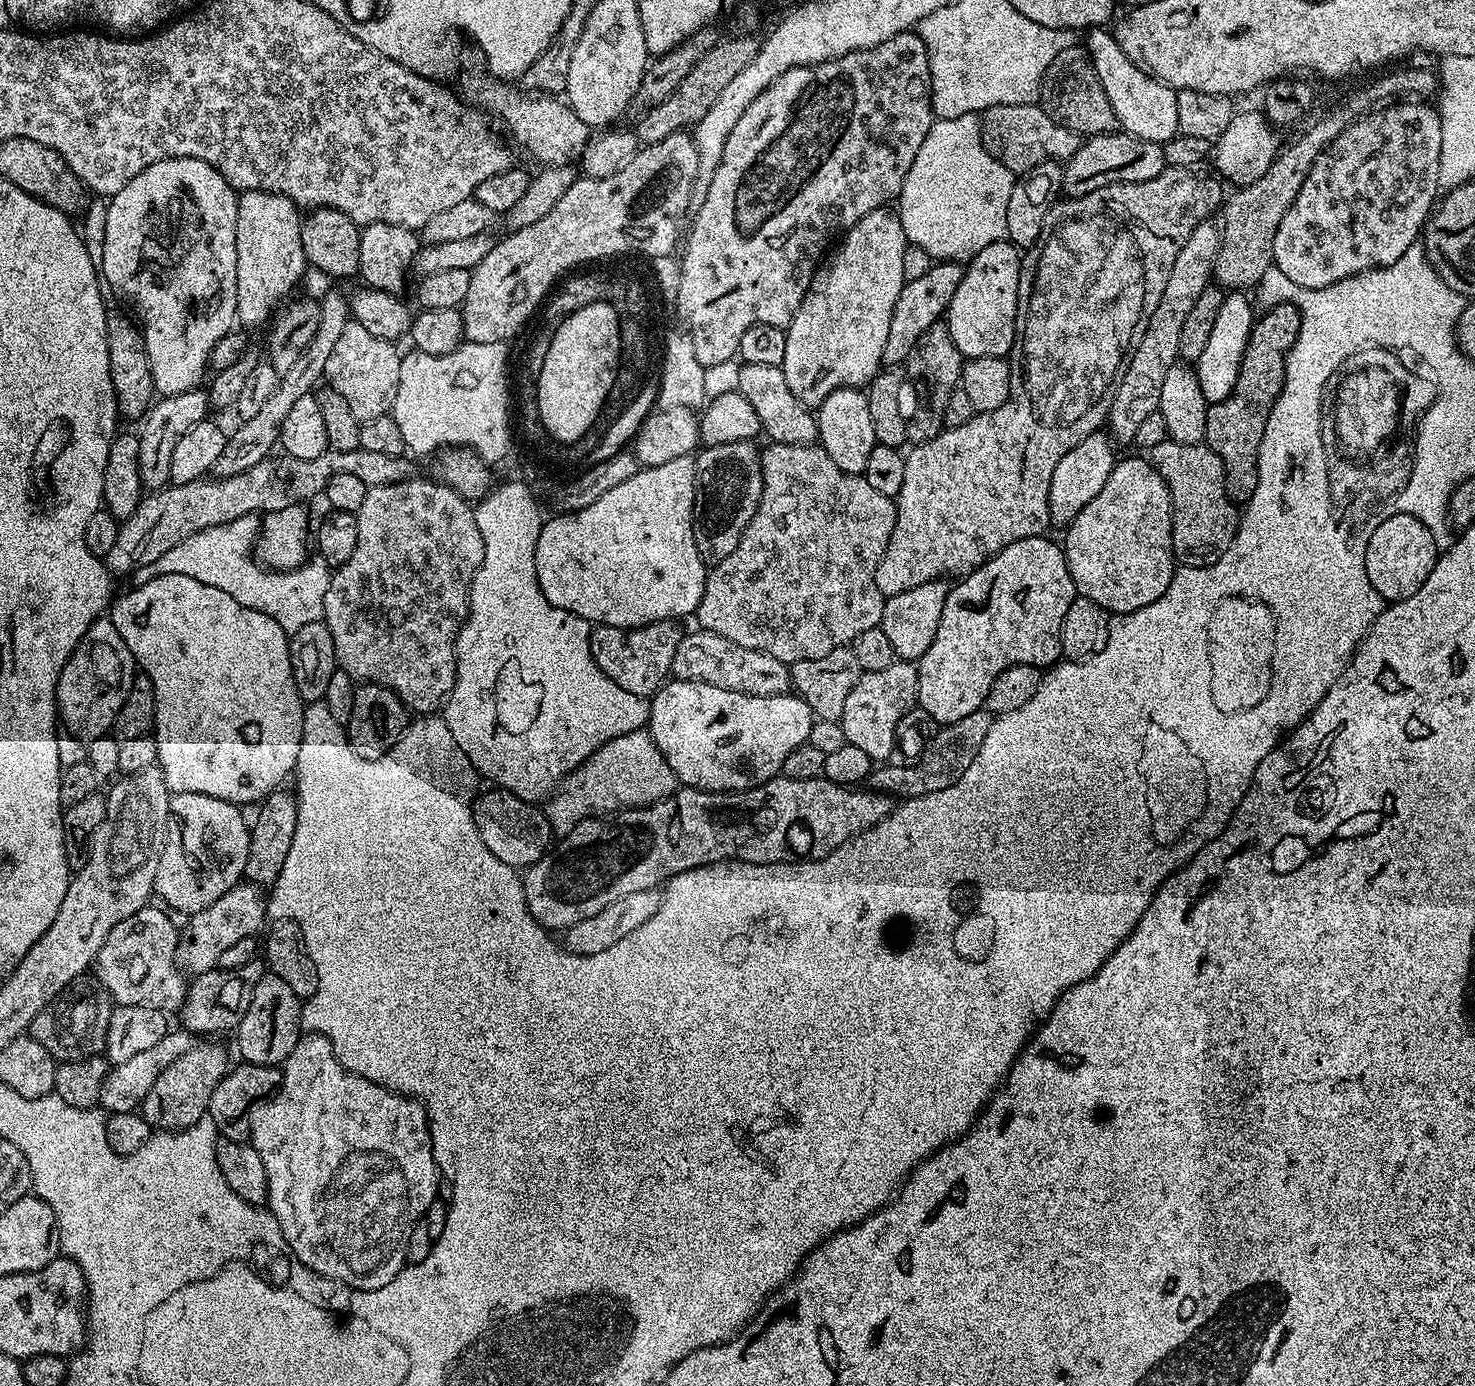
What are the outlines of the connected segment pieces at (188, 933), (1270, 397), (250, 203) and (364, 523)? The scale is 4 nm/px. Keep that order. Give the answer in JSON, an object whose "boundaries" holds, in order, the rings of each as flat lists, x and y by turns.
{"boundaries":[[[241,882,233,886,229,892,222,894,218,902,214,902,206,910,195,913,188,924,188,929,183,929,183,939,177,943,176,959,179,967,185,973,195,974,208,972,219,965,222,953,234,942,247,936,256,936,259,928,264,924,266,917,266,904,262,899,261,889,251,882]],[[1275,304,1263,313,1265,316,1255,321,1252,333,1246,342,1246,350,1242,354,1242,366,1238,370,1238,380,1234,382,1234,390,1222,402,1209,404,1206,414,1206,434,1204,443,1218,458,1222,458,1224,467,1224,489,1237,506,1247,505,1248,499,1258,486,1258,446,1262,446,1262,434,1266,430,1266,418,1270,418,1270,410,1284,381,1284,357,1294,346,1296,336,1300,332,1300,312,1293,304]],[[250,190,240,192,236,201,238,206,238,222,236,223,236,249,238,250,238,266,236,267,236,320,244,323,245,329,255,324,267,325,274,313,281,307,284,295,292,287,301,283,304,270,308,264,306,254,302,250,300,226,302,212,295,202,286,198,281,192,263,192]],[[409,478,402,482,370,488,366,499,362,501,362,506,354,515,358,522,358,543,354,545,354,554,350,554,349,560,341,568,332,572,332,581,326,590,324,603,323,621,330,630,330,638,334,638,338,668,352,676,356,682,380,684,384,688,389,688,404,703,404,707,413,713,435,713,443,705,456,681,456,639,460,633,460,627,468,618,468,592,472,589,472,580,476,577,476,572,480,569,480,563,484,557,482,530,478,530,473,505,463,496,459,496,453,488,447,488,435,479]]]}

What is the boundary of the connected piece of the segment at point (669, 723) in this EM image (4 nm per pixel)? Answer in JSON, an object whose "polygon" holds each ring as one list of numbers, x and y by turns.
{"polygon":[[672,678,651,697,646,731,681,785,703,792,742,792,781,775,790,750,808,743,813,719,810,706,795,694,747,696,702,680]]}

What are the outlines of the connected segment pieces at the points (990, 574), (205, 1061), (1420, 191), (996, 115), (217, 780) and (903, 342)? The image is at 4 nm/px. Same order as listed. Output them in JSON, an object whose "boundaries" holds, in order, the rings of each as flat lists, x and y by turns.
{"boundaries":[[[1047,535,1022,538,949,587,938,634,934,634,934,642,930,642,930,650,922,654,916,670,918,707,937,725,957,724,962,718,981,711,990,686,994,686,994,678,998,678,1002,670,1015,664,1051,666,1061,659,1062,622,1078,593,1070,578,1063,547,1048,539]],[[193,1043,186,1054,176,1056,174,1062,158,1074,158,1082,150,1086,146,1098,140,1103,140,1115,156,1130,179,1132,181,1128,194,1126,207,1113,210,1094,229,1067,228,1052,222,1045]],[[1409,98,1403,102,1393,102,1374,108,1364,116,1357,118,1346,130,1342,130,1342,134,1338,134,1338,138,1334,138,1326,146,1324,152,1320,153,1320,157,1314,162,1306,182,1302,182,1302,190,1298,190,1290,210,1286,210,1282,222,1278,222,1278,234,1274,234,1272,263,1275,268,1282,270,1282,274,1286,274,1286,278,1290,278,1290,282,1294,282,1303,288,1321,288,1322,286,1330,286,1342,278,1350,278,1360,272,1368,272,1371,268,1385,268,1387,264,1393,264,1398,258,1402,258,1402,254,1406,254,1410,245,1421,239,1422,229,1428,223,1430,213,1438,200,1438,195,1436,196,1436,192,1438,193,1440,188,1438,162,1442,158,1440,114,1433,105,1431,108,1428,104,1431,103]],[[1039,103,990,106,980,116,980,141,995,160,1014,174,1026,173,1046,160,1066,162,1082,143,1077,133,1064,124,1055,124]],[[162,574,161,576,150,578,150,582,137,584,129,587,129,589,129,592,126,593,125,596,117,595,115,597,114,603,110,608,110,619,112,625,118,630,118,634,122,634,122,642,126,642,126,646,131,650,132,656,136,660,137,669,139,669,143,675,148,676,152,683,154,702,156,703,156,726,154,729,156,745,158,746,156,764,162,770,162,778,166,778,166,787,168,787,169,793,185,792,186,794,210,794,210,798,222,798,226,802,239,806,246,802,254,802,255,800,261,801,264,797,269,796,270,793,277,791,277,789,283,785,280,783,282,783,287,776,289,779,289,777,293,775,296,763,298,762,298,746,302,742,302,722,304,721,304,710,306,707,304,701,301,700,298,694,298,686,294,686,294,678,290,670,290,650,288,649,288,641,290,639,289,633,284,632,282,626,278,626,278,622,274,622,274,618,270,618,266,614,262,614,250,606,242,606,238,602,234,602,234,598,230,598,230,594,226,594,223,590,218,590,214,586,206,586,206,582,197,582,195,578,186,578,186,574]],[[936,262,930,270,926,270,926,274,922,274,922,278,914,278,905,283,898,294,898,302,894,302,894,314,890,314,886,350,882,350,885,365,903,365,914,350,918,338,922,338,922,334,926,334,926,330,930,330,930,326,947,313,954,298,954,290,964,277,964,270,965,265,960,262]]]}

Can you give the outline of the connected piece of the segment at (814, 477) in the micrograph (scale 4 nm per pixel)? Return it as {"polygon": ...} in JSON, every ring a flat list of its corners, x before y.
{"polygon":[[772,442,768,446,760,453,764,485,758,510,750,518,734,554,711,565,694,620,705,632,722,634,722,638,750,650,762,650,790,666,851,645,862,630,879,625,886,597,876,585,876,571,890,534,894,534,896,502,874,490,864,475,852,476,838,470,834,458,815,443]]}

